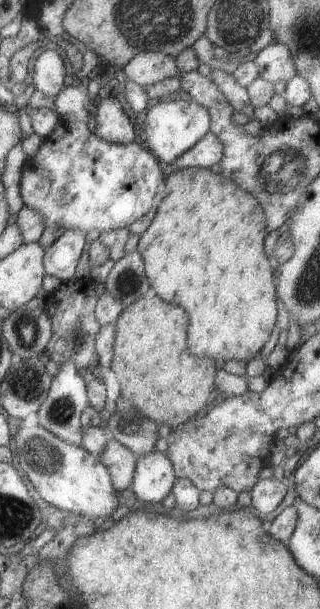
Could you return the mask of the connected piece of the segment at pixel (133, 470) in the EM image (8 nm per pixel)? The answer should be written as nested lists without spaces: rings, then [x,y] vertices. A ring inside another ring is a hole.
[[[109,432],[109,436],[111,436],[109,446],[107,446],[107,450],[101,459],[111,469],[115,488],[118,488],[121,493],[123,490],[134,486],[138,471],[138,460],[135,458],[135,451],[123,442],[119,442],[113,432]]]

